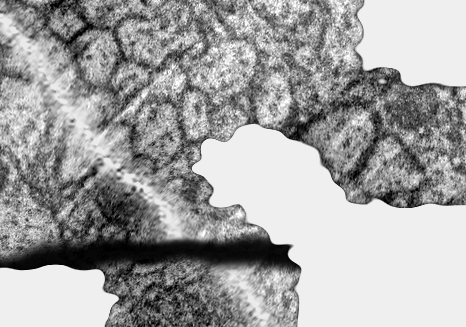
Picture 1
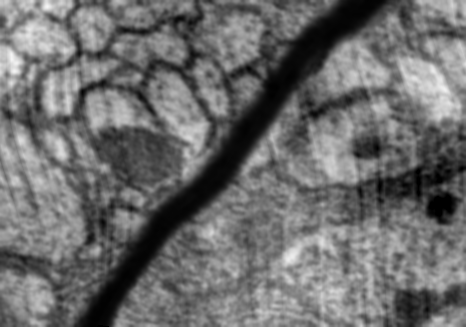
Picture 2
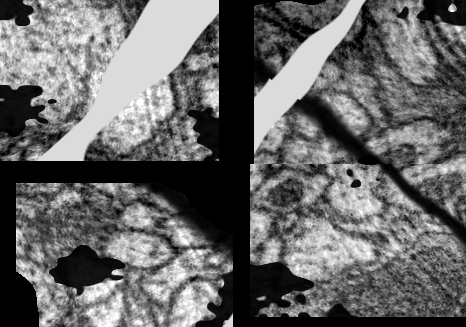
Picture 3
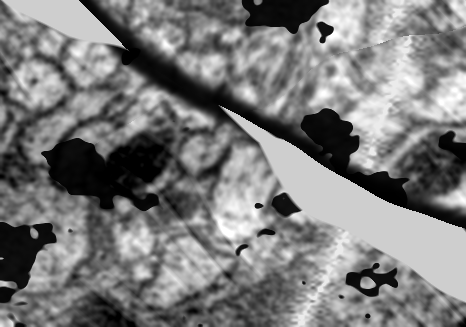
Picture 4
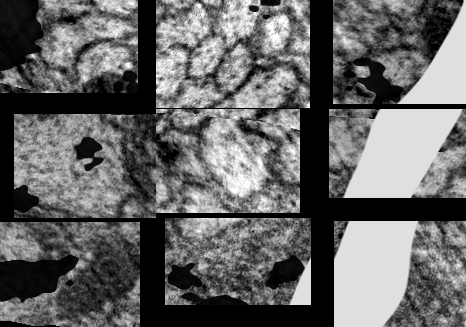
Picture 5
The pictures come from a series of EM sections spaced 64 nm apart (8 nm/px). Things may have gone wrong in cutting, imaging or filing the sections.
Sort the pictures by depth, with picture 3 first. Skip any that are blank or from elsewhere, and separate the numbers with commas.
3, 4, 5, 2, 1

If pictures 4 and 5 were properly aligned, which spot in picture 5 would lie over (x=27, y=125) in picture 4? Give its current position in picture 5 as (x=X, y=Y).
(x=52, y=23)

